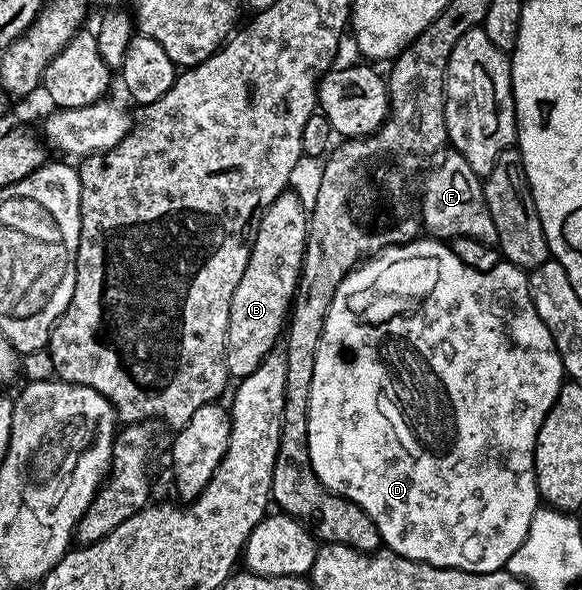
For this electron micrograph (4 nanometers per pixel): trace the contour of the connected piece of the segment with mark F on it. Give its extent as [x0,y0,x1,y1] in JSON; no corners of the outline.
[419,154,496,244]

